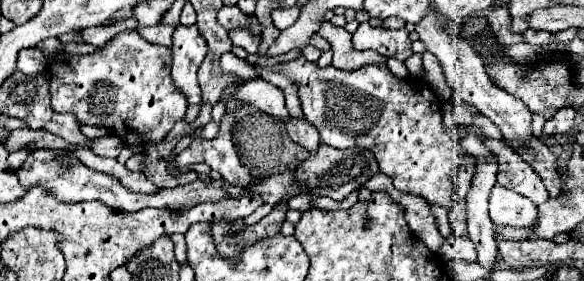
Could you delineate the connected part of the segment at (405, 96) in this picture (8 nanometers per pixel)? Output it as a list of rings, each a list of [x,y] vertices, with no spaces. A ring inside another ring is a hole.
[[[305,57],[273,69],[281,69],[299,83],[303,113],[317,127],[321,143],[335,149],[369,149],[379,163],[379,171],[393,179],[397,191],[419,195],[445,209],[455,205],[457,171],[465,165],[461,141],[467,133],[443,127],[441,109],[429,83],[425,87],[415,79],[399,79],[383,65],[367,65],[357,71],[319,69]]]

